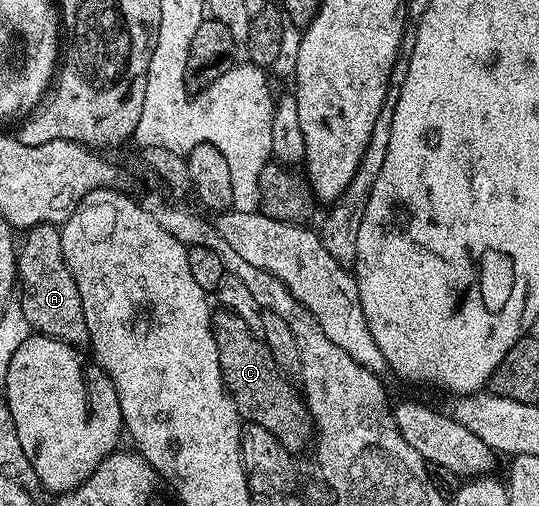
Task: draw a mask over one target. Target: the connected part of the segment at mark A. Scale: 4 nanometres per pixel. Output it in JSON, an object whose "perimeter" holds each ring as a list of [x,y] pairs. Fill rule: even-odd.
{"perimeter":[[[34,225],[22,234],[17,245],[17,289],[23,292],[17,297],[17,302],[24,312],[32,330],[38,336],[52,337],[76,347],[86,346],[89,342],[89,327],[85,323],[81,291],[77,291],[77,283],[67,266],[63,254],[63,234],[53,225]]]}

